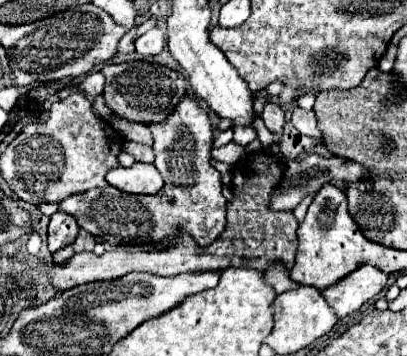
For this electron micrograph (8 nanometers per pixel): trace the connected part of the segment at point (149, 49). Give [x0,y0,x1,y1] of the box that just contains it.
[136,27,166,57]

